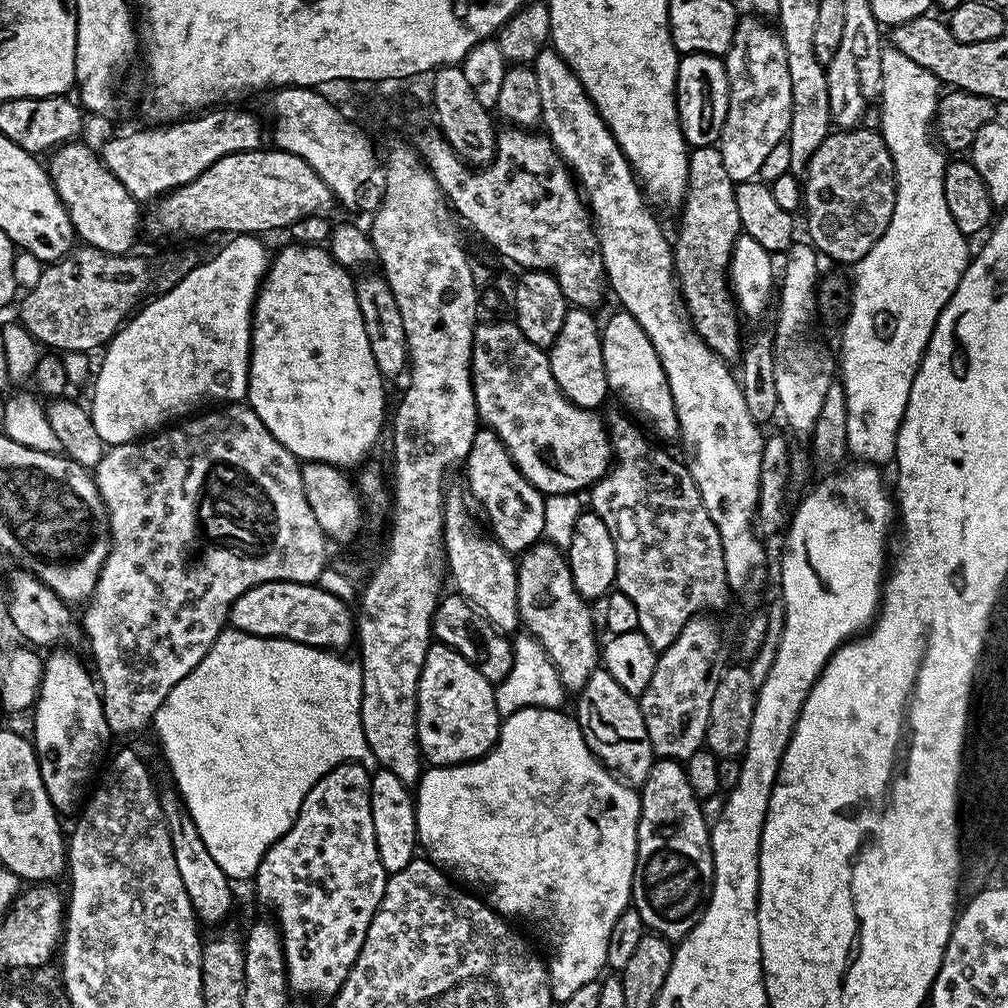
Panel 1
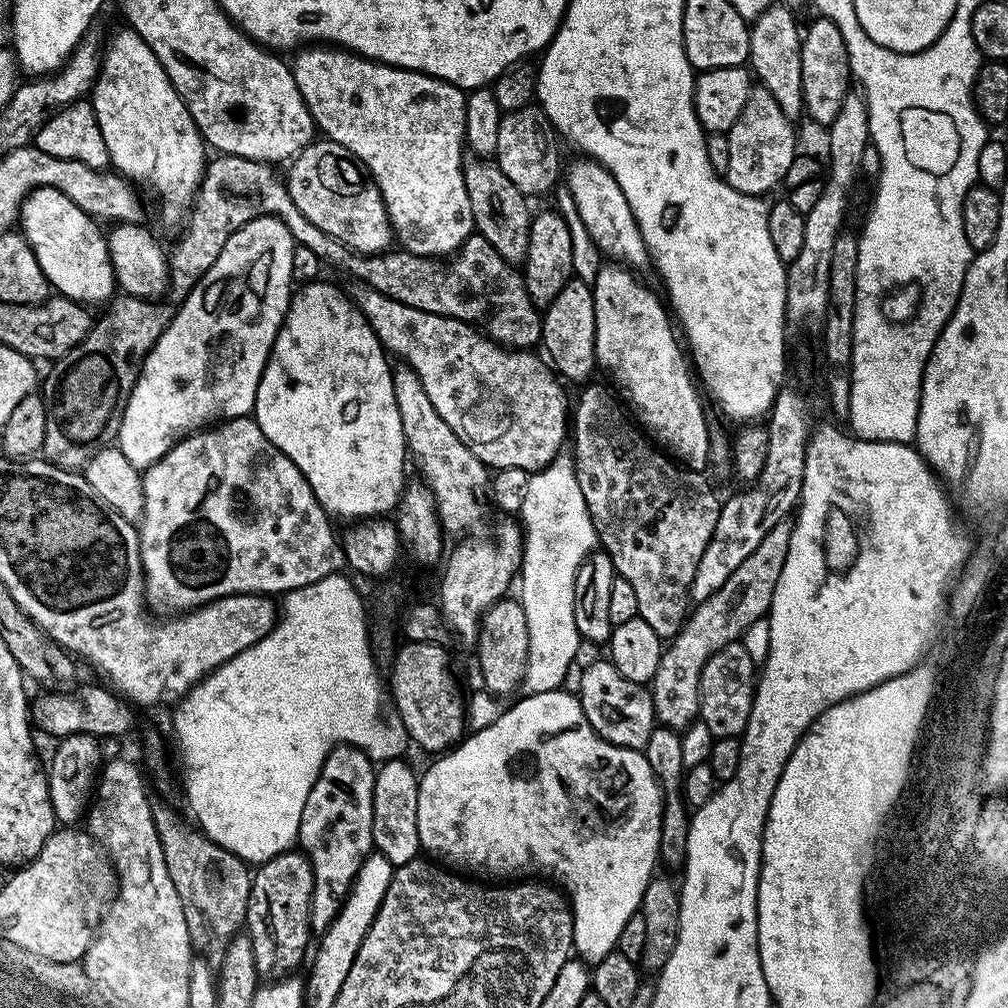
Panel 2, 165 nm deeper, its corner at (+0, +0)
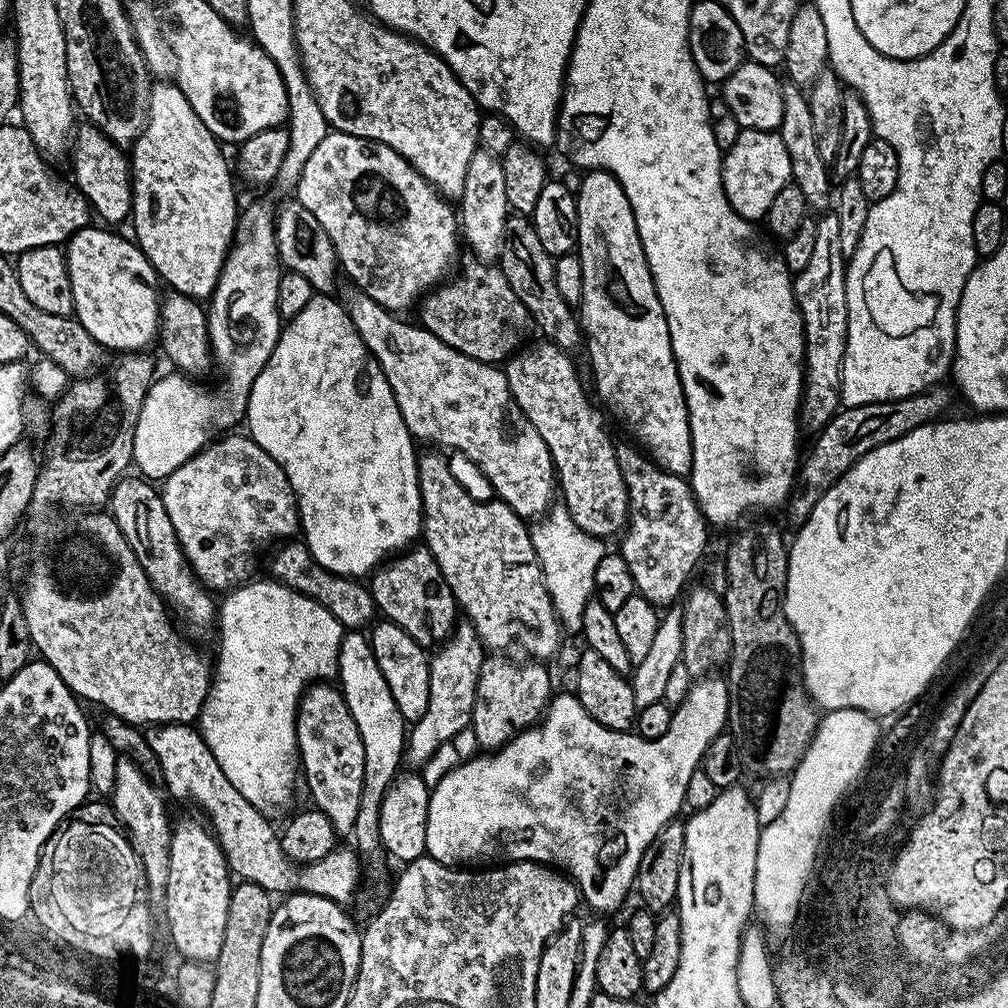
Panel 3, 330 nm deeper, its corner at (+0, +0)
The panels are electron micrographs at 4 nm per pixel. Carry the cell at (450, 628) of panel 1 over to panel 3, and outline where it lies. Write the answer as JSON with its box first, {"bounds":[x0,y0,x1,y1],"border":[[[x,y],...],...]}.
{"bounds":[271,542,378,630],"border":[[[284,542],[272,554],[271,579],[278,584],[286,585],[287,588],[292,588],[298,594],[306,594],[306,598],[314,598],[314,602],[326,606],[326,610],[330,610],[330,614],[334,614],[334,618],[338,618],[338,622],[345,630],[367,629],[377,619],[378,609],[372,601],[371,591],[365,585],[363,588],[360,585],[363,583],[359,579],[351,576],[339,576],[323,568],[312,557],[307,544]]]}

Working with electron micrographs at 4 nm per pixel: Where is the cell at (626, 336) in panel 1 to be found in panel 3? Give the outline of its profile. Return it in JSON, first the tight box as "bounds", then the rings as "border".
{"bounds":[575,170,692,477],"border":[[[588,170],[583,173],[580,180],[580,192],[575,193],[576,198],[576,217],[578,218],[578,234],[576,235],[576,248],[582,262],[582,294],[578,305],[578,319],[582,325],[583,335],[586,337],[588,344],[588,356],[592,359],[592,372],[596,375],[596,392],[600,395],[599,403],[609,408],[626,427],[632,431],[631,439],[646,453],[647,457],[658,467],[668,471],[675,476],[687,477],[692,470],[692,431],[688,421],[688,407],[686,398],[682,390],[680,375],[676,369],[676,359],[670,346],[670,330],[666,326],[666,314],[662,310],[662,302],[656,293],[654,278],[650,274],[650,266],[646,262],[644,247],[638,234],[638,226],[634,218],[634,210],[630,206],[630,198],[626,198],[626,190],[609,172],[599,170]]]}

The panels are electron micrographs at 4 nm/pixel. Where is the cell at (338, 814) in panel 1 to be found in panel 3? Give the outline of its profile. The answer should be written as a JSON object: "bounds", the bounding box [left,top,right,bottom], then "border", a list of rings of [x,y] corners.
{"bounds":[296,682,366,837],"border":[[[317,682],[304,691],[300,698],[300,711],[296,713],[296,746],[302,780],[308,783],[308,792],[312,795],[311,803],[330,818],[330,826],[334,826],[337,837],[351,837],[358,818],[358,802],[362,798],[362,770],[366,767],[366,754],[362,750],[362,734],[358,734],[358,726],[354,726],[354,718],[339,687]]]}

